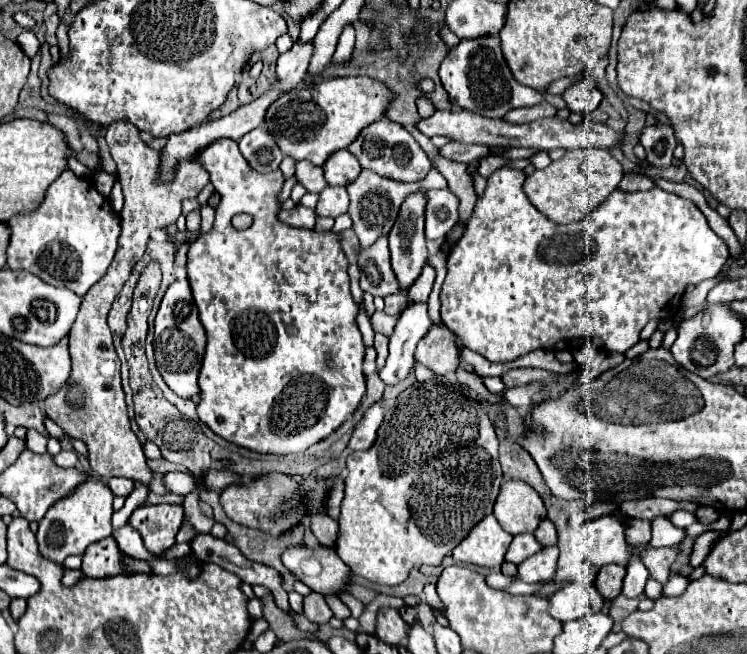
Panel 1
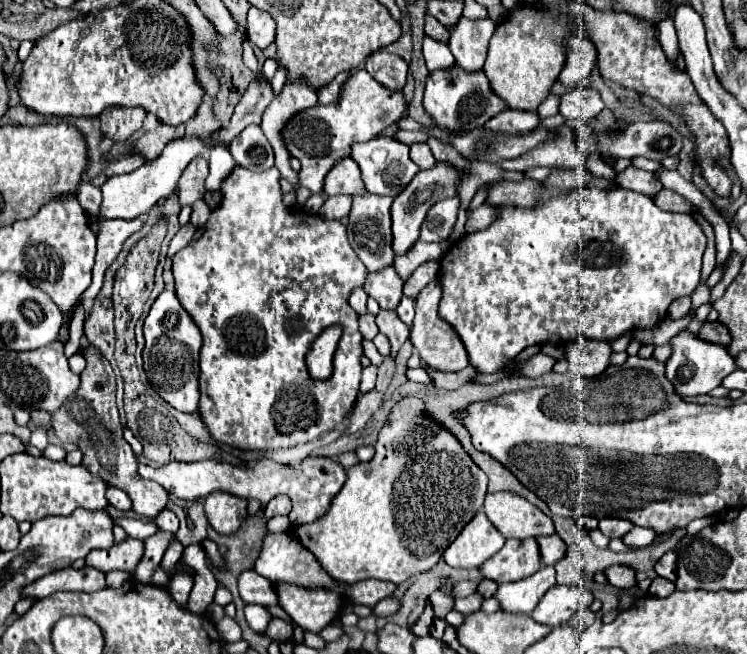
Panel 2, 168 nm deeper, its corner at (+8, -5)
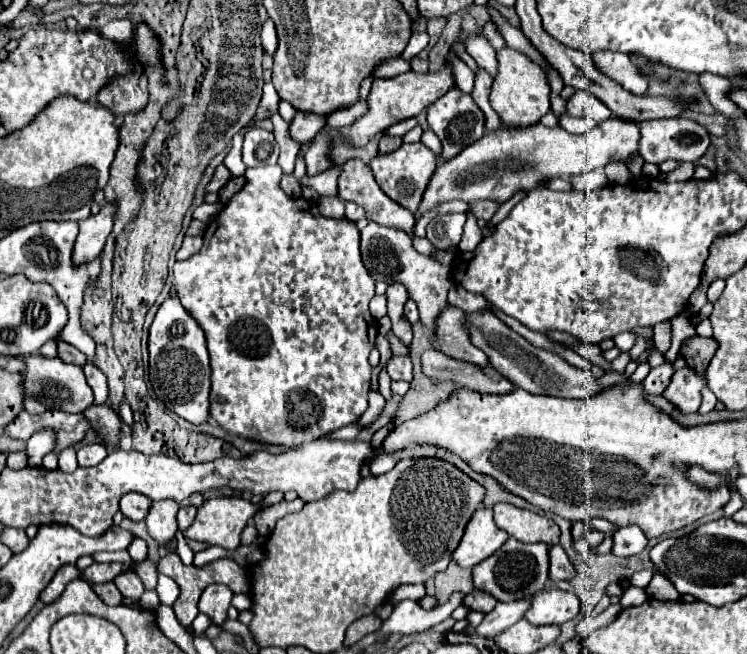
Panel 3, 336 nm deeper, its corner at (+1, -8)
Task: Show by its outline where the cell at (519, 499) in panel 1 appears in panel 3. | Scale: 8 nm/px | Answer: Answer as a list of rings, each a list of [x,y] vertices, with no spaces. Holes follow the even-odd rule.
[[[496,504],[494,520],[498,528],[520,542],[546,542],[550,546],[560,542],[558,526],[552,520],[530,510],[516,508],[512,504]]]

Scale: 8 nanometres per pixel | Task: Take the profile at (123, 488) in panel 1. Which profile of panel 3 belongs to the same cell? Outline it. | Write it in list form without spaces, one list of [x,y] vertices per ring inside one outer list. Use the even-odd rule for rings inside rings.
[[[128,492],[120,500],[120,512],[130,520],[144,520],[152,500],[140,492]]]

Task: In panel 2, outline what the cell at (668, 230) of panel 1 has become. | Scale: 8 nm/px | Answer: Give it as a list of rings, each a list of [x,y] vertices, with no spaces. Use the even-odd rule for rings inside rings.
[[[581,187],[567,197],[559,197],[557,201],[555,199],[549,201],[549,207],[541,207],[535,211],[517,209],[517,207],[499,207],[495,221],[487,229],[463,235],[453,245],[453,249],[441,257],[439,273],[437,273],[437,279],[439,279],[441,289],[443,289],[443,297],[439,303],[439,317],[443,317],[443,321],[447,321],[459,333],[459,339],[463,341],[463,345],[467,349],[469,363],[475,365],[475,369],[479,373],[501,371],[523,349],[527,349],[531,345],[539,345],[539,347],[561,345],[561,343],[575,341],[575,339],[597,339],[597,341],[613,343],[615,339],[619,339],[627,331],[653,329],[655,325],[659,325],[667,317],[667,307],[677,297],[691,295],[697,289],[697,285],[701,281],[701,259],[705,253],[705,245],[707,245],[707,237],[691,215],[663,213],[659,207],[655,207],[655,203],[651,201],[649,195],[627,191],[621,187],[617,187],[617,189]]]

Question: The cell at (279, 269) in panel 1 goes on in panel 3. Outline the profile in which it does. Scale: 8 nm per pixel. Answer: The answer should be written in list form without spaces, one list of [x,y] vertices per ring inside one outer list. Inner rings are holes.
[[[258,166],[246,170],[246,184],[240,192],[236,192],[230,202],[220,212],[218,220],[206,230],[204,246],[198,254],[190,256],[184,262],[174,264],[174,286],[178,298],[186,312],[198,320],[200,328],[206,334],[208,352],[210,352],[210,368],[212,368],[212,392],[210,392],[210,416],[226,430],[268,444],[280,446],[300,446],[304,442],[312,442],[316,438],[326,436],[332,430],[348,426],[356,422],[368,408],[368,390],[370,390],[370,374],[372,366],[368,362],[368,354],[374,348],[374,338],[378,334],[378,322],[368,312],[368,302],[374,296],[374,280],[364,268],[360,260],[360,232],[350,220],[332,220],[324,218],[318,212],[318,204],[314,200],[292,198],[280,188],[280,166]]]

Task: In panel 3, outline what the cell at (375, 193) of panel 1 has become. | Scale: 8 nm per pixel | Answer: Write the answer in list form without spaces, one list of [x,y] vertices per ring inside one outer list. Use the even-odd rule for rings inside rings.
[[[370,222],[364,230],[360,230],[360,236],[362,236],[362,246],[360,246],[362,248],[362,262],[368,268],[370,276],[374,280],[382,280],[386,284],[394,284],[394,282],[404,284],[410,298],[418,304],[420,322],[428,328],[430,334],[434,334],[436,322],[448,304],[446,294],[448,294],[450,286],[454,284],[452,268],[440,266],[432,258],[418,254],[412,248],[412,238],[406,232],[400,232],[396,228],[384,228],[376,222]]]

